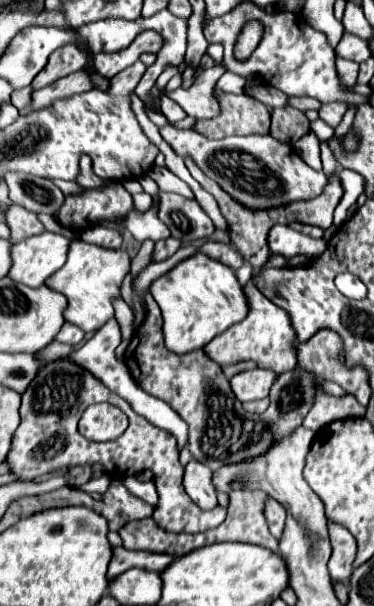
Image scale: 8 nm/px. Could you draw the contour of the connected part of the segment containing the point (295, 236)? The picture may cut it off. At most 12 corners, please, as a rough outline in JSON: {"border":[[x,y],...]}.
{"border":[[287,225],[267,235],[271,253],[315,259],[325,239],[311,239]]}

